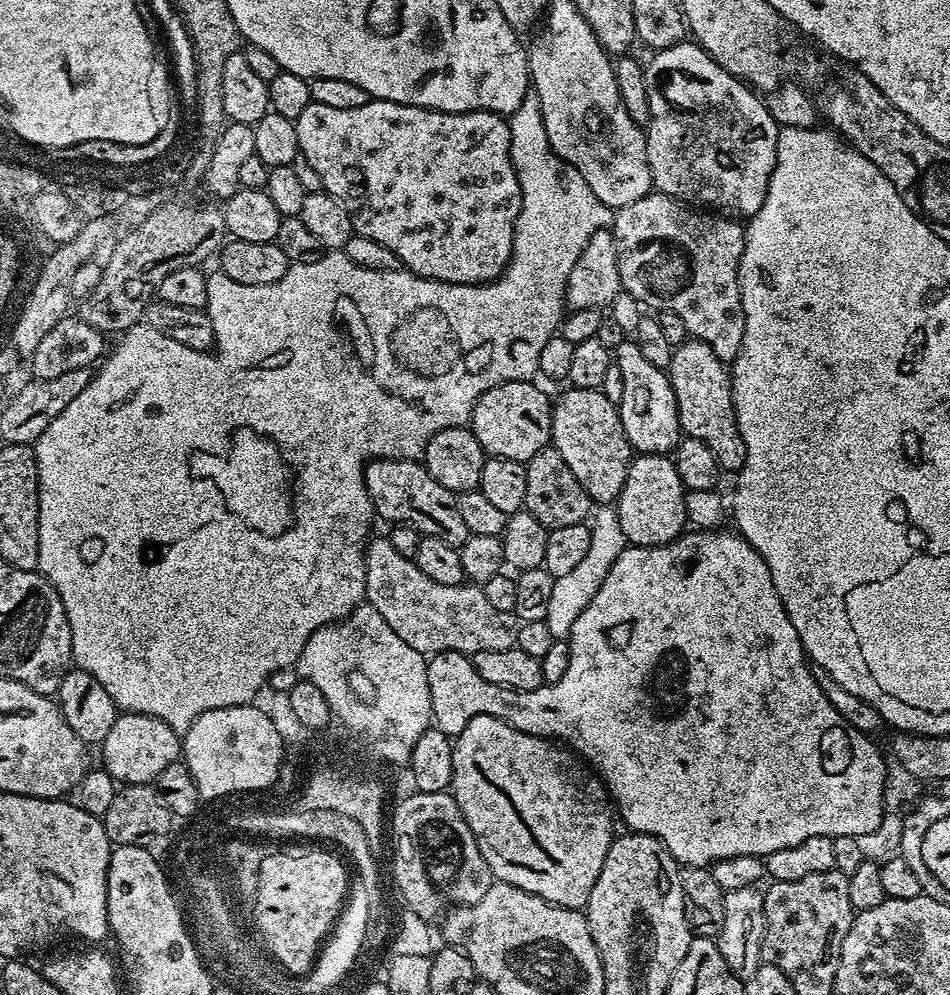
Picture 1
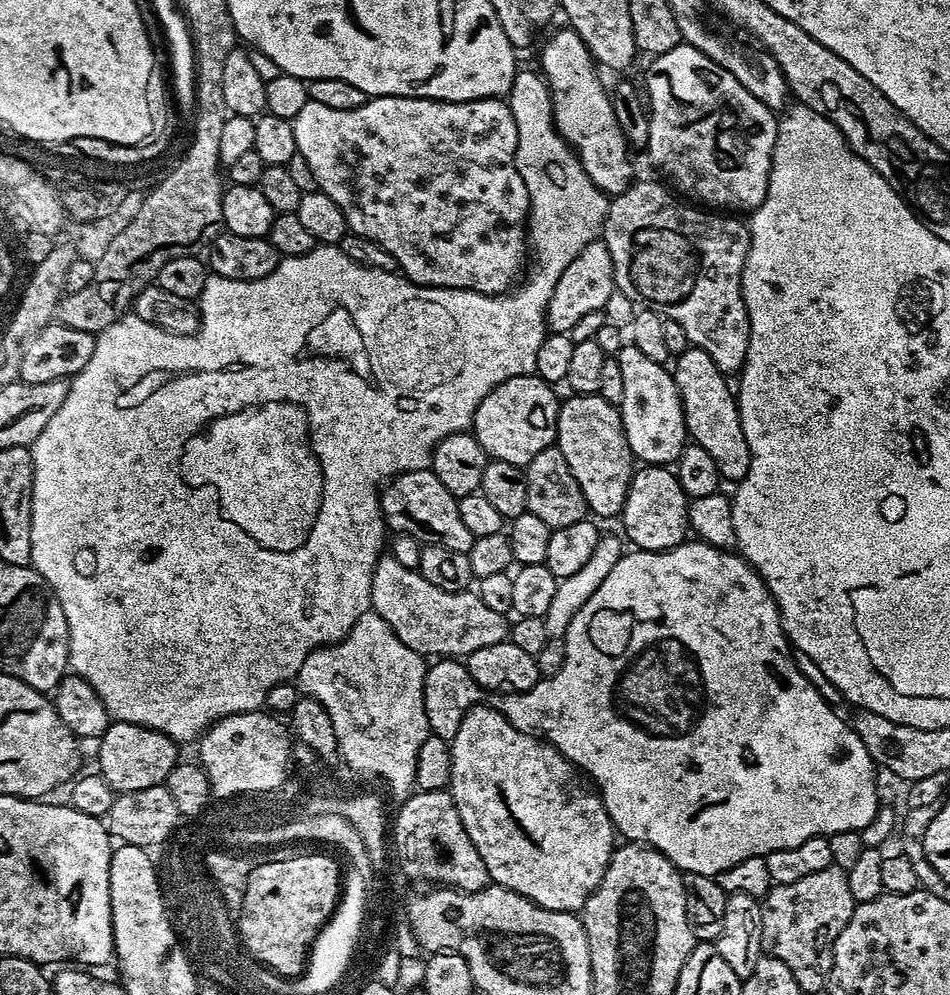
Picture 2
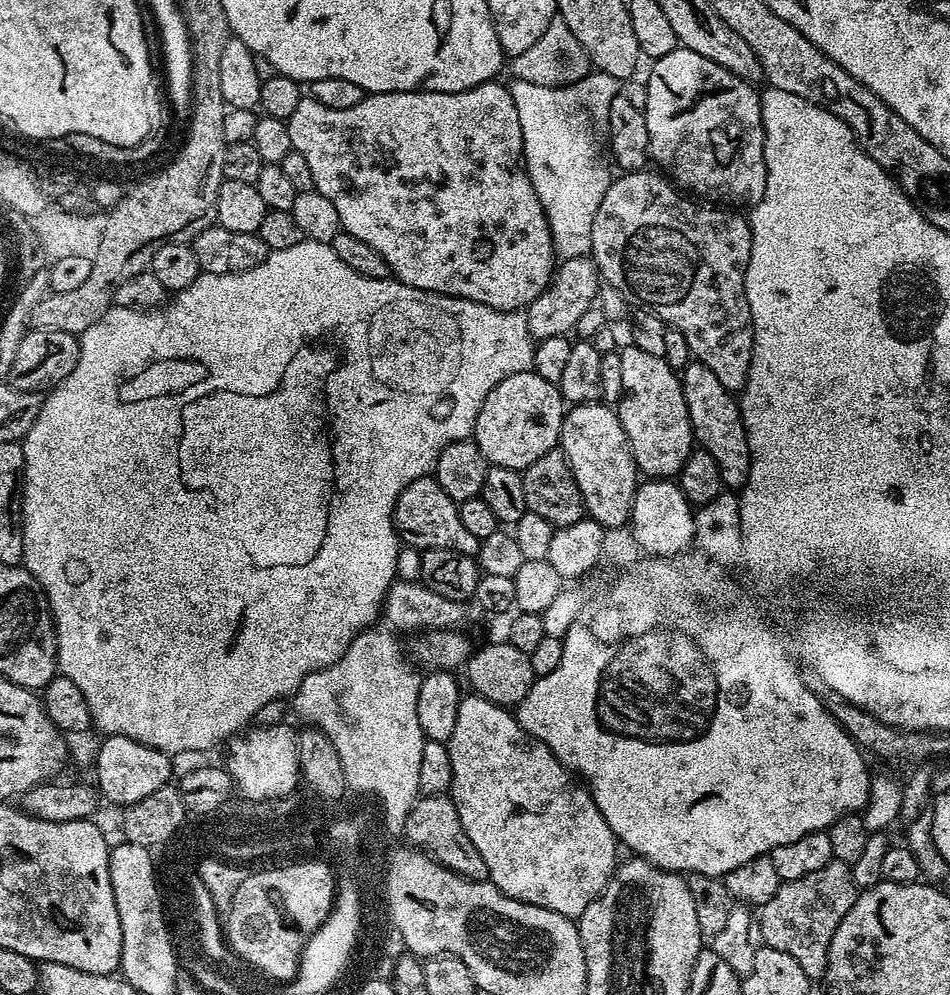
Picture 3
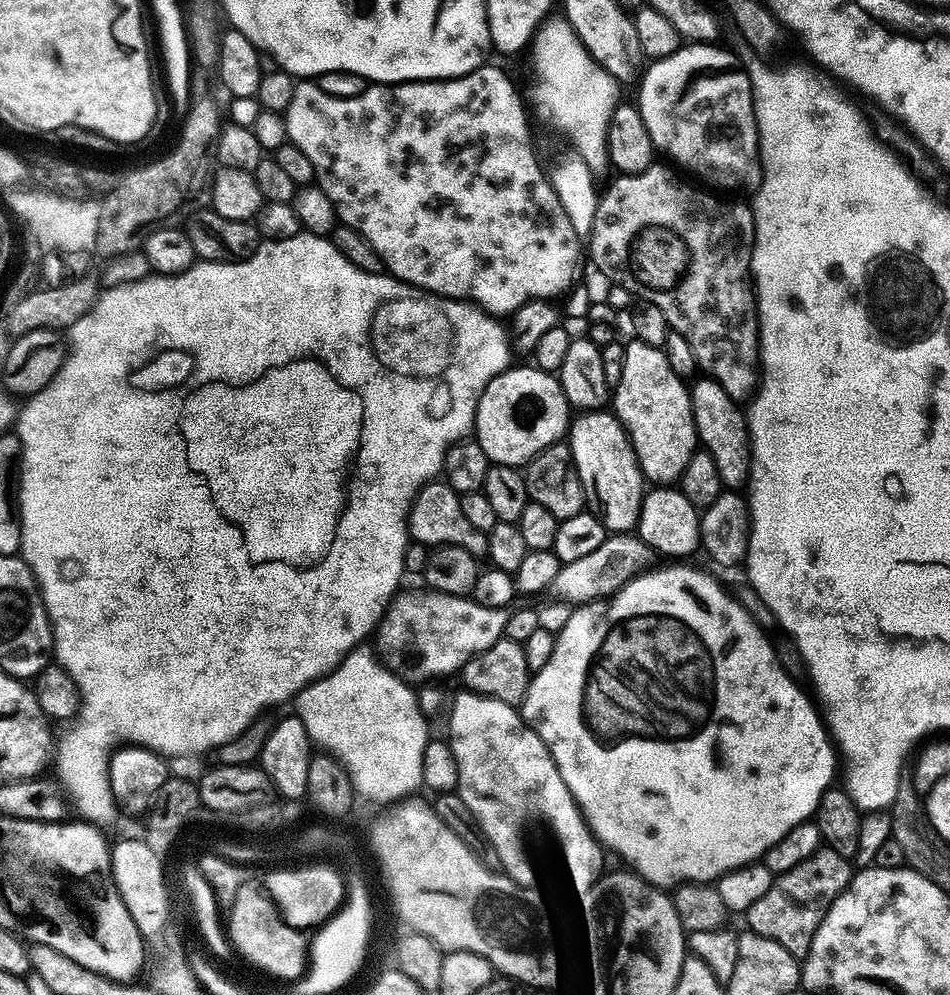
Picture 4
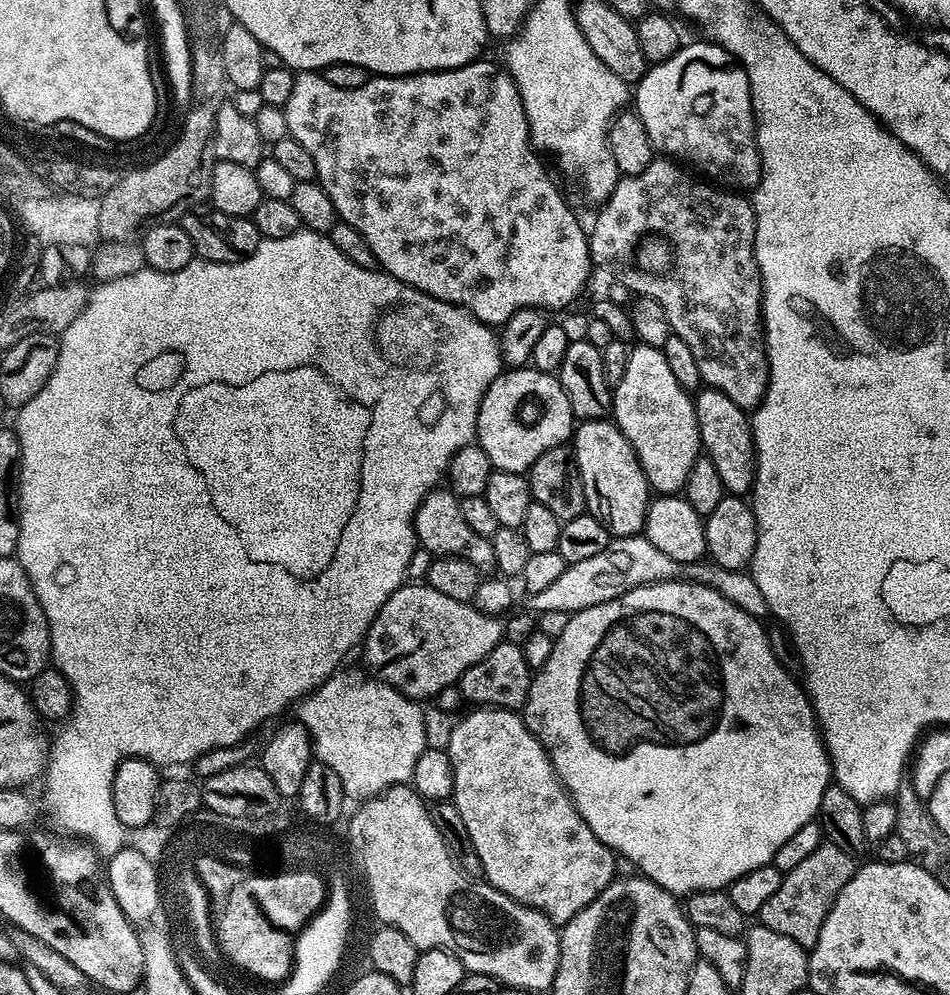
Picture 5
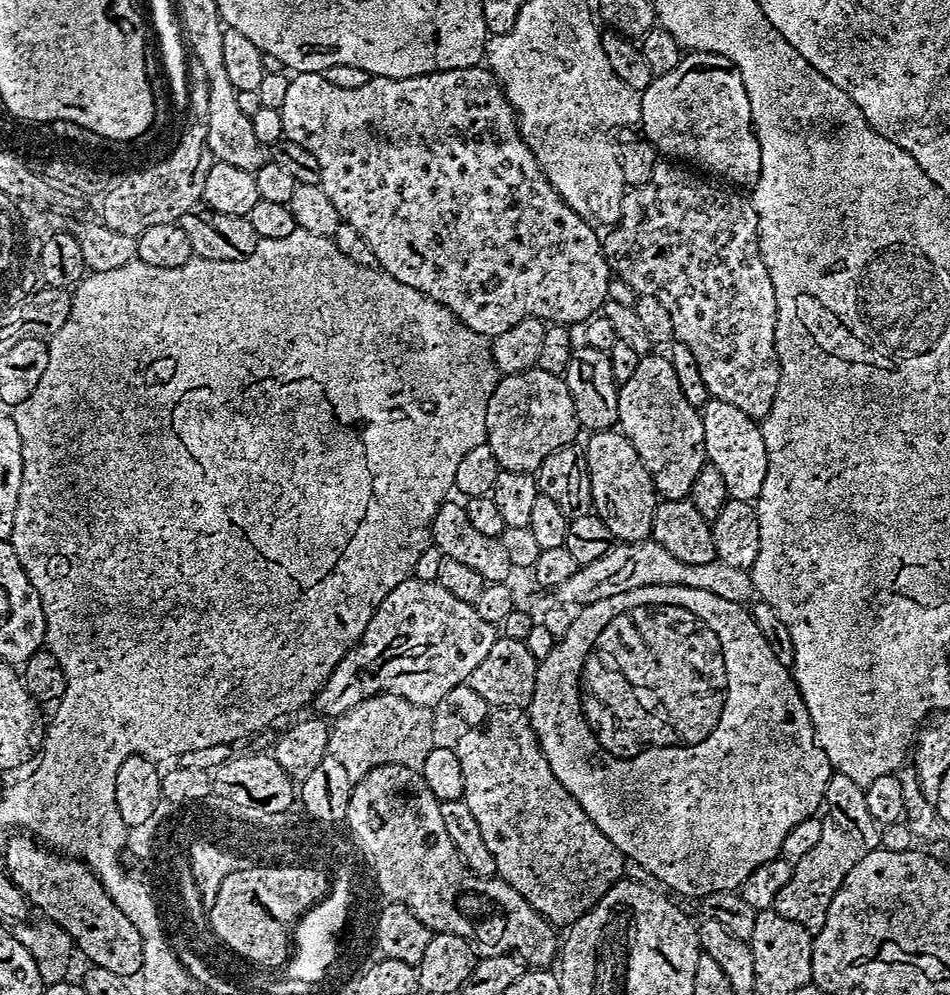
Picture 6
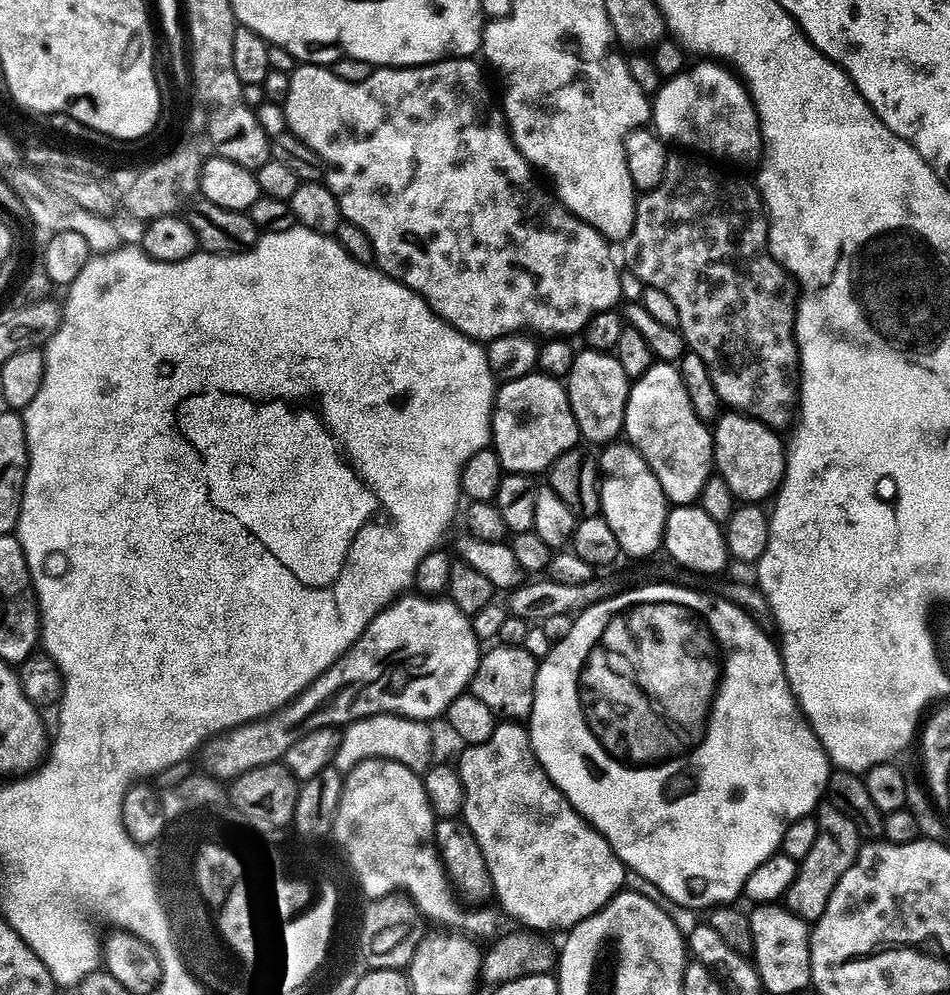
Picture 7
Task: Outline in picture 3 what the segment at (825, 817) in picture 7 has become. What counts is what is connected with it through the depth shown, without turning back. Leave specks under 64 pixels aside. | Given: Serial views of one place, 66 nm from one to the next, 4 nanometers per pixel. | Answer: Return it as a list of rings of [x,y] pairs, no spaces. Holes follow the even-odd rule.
[[[832,859],[820,870],[806,874],[800,880],[785,880],[770,902],[759,905],[758,936],[767,947],[790,954],[794,962],[809,976],[823,977],[828,963],[828,946],[841,919],[850,910],[858,895],[852,880],[852,869],[842,861]]]

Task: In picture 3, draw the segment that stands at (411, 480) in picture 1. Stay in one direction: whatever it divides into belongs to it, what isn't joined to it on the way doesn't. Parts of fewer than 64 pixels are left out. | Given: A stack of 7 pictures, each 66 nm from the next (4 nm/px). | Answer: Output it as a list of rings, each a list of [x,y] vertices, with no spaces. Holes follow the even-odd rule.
[[[429,474],[410,482],[396,503],[396,513],[392,515],[392,523],[396,525],[396,534],[409,548],[445,548],[458,550],[467,556],[479,557],[480,540],[469,534],[466,526],[462,526],[462,518],[458,518],[459,503],[438,486],[435,475]]]

